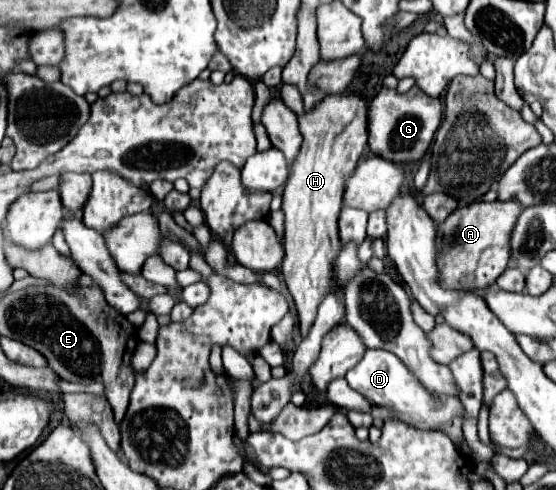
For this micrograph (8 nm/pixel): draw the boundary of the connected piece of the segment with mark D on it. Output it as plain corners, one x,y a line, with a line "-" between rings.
367,349
365,357
361,359
361,363
355,369
347,371
345,379
351,385
351,389
359,391
371,403
389,409
399,421
403,421
403,423
407,423
411,427
417,427
421,431
435,431
435,429
443,427
445,423
449,423
455,417
465,419
465,407
457,397
451,397
443,405
437,405
435,397
431,395
431,391
427,391
411,375
411,371
407,371
403,367
403,363
399,363
397,357
393,353
389,353
389,351

